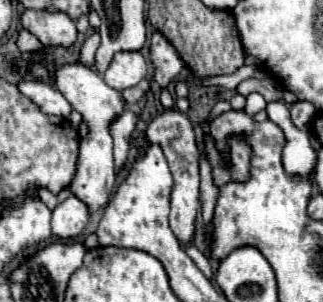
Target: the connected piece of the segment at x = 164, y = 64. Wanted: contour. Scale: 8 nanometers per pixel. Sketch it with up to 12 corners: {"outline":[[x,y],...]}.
{"outline":[[162,34],[150,40],[154,80],[160,86],[160,102],[174,106],[168,84],[184,68],[182,58]]}

